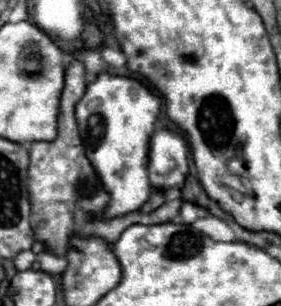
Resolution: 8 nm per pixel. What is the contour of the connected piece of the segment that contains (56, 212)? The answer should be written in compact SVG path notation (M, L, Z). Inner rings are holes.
M73 60L65 70L65 88L61 94L61 110L59 110L59 134L51 142L33 142L29 146L31 164L29 164L29 200L31 200L31 226L35 238L45 242L47 250L63 256L67 248L67 240L71 234L85 236L101 236L109 242L115 242L119 234L131 224L161 224L177 218L181 206L181 192L167 196L167 202L145 214L141 210L105 218L105 208L109 206L109 194L103 190L103 184L85 156L85 148L79 138L77 122L75 122L75 104L85 94L85 66L81 60Z

